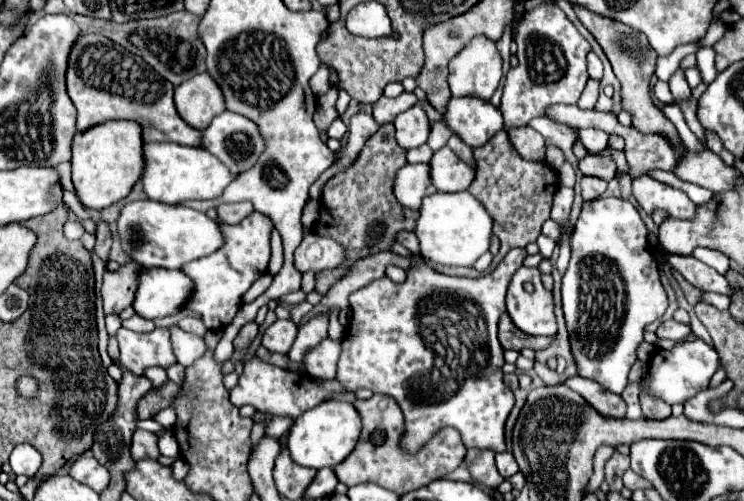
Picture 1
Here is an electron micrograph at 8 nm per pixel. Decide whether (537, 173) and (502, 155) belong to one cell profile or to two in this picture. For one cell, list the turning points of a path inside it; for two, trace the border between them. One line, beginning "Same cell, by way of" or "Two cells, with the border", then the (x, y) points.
Same cell, by way of (518, 164)

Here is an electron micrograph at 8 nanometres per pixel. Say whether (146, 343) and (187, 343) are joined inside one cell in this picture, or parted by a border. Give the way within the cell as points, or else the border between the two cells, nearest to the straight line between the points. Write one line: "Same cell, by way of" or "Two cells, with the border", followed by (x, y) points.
Two cells, with the border (169, 328), (171, 334), (171, 343), (173, 346), (174, 354), (177, 358), (177, 363)

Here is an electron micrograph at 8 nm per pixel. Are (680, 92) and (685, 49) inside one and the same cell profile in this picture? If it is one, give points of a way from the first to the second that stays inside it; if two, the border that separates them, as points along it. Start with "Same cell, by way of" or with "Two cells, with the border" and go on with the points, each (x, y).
Two cells, with the border (669, 83), (670, 78), (680, 69)

